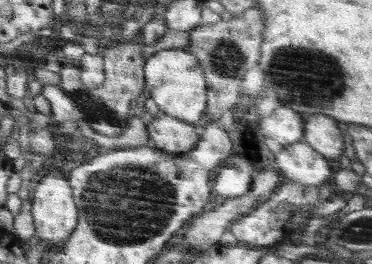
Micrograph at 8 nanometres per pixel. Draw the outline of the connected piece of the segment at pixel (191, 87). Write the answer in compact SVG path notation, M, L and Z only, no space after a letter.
M187 48L165 49L147 59L148 95L160 105L164 114L198 124L204 118L209 104L208 79L199 56Z

